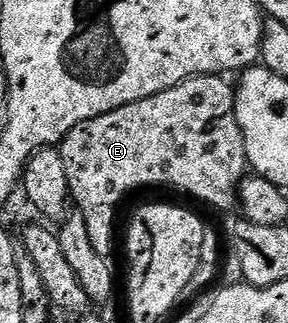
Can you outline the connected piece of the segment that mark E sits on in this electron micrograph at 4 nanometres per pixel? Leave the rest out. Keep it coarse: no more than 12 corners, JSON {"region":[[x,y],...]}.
{"region":[[194,75],[58,144],[110,260],[138,187],[235,207],[249,171],[236,88]]}

